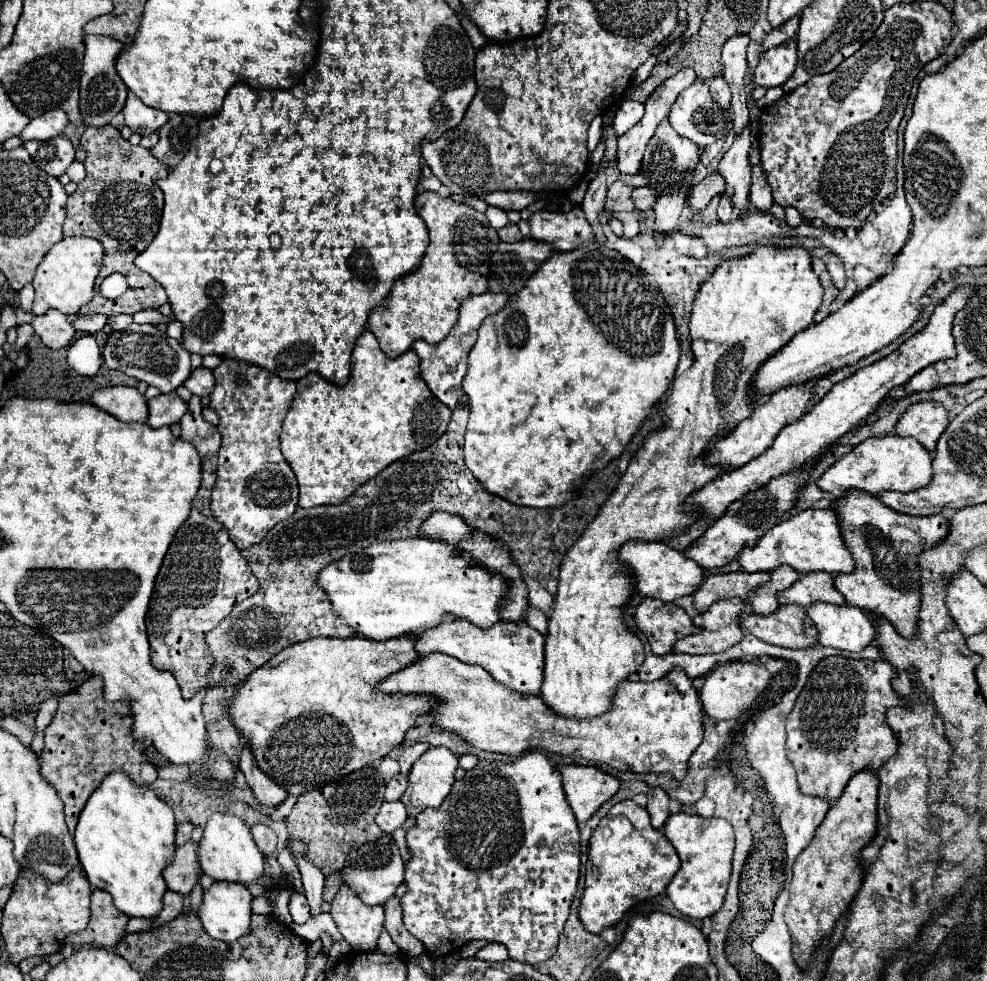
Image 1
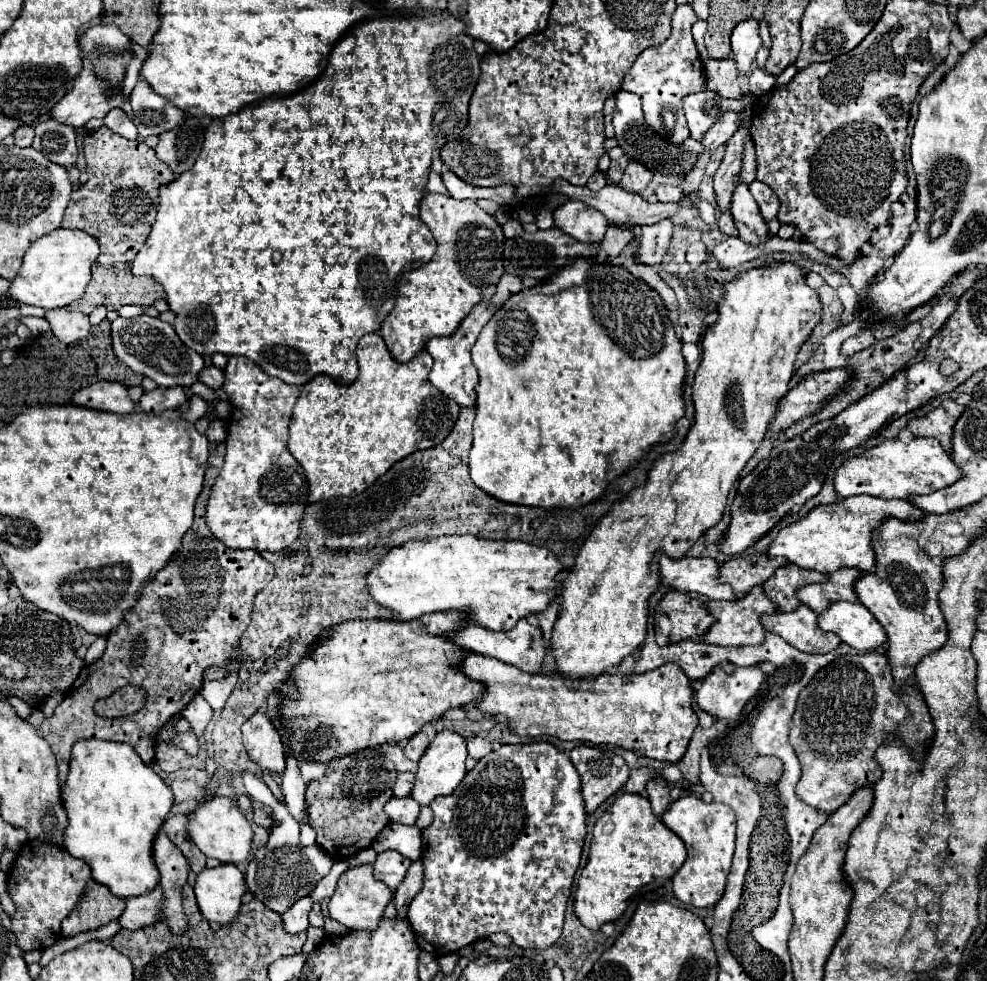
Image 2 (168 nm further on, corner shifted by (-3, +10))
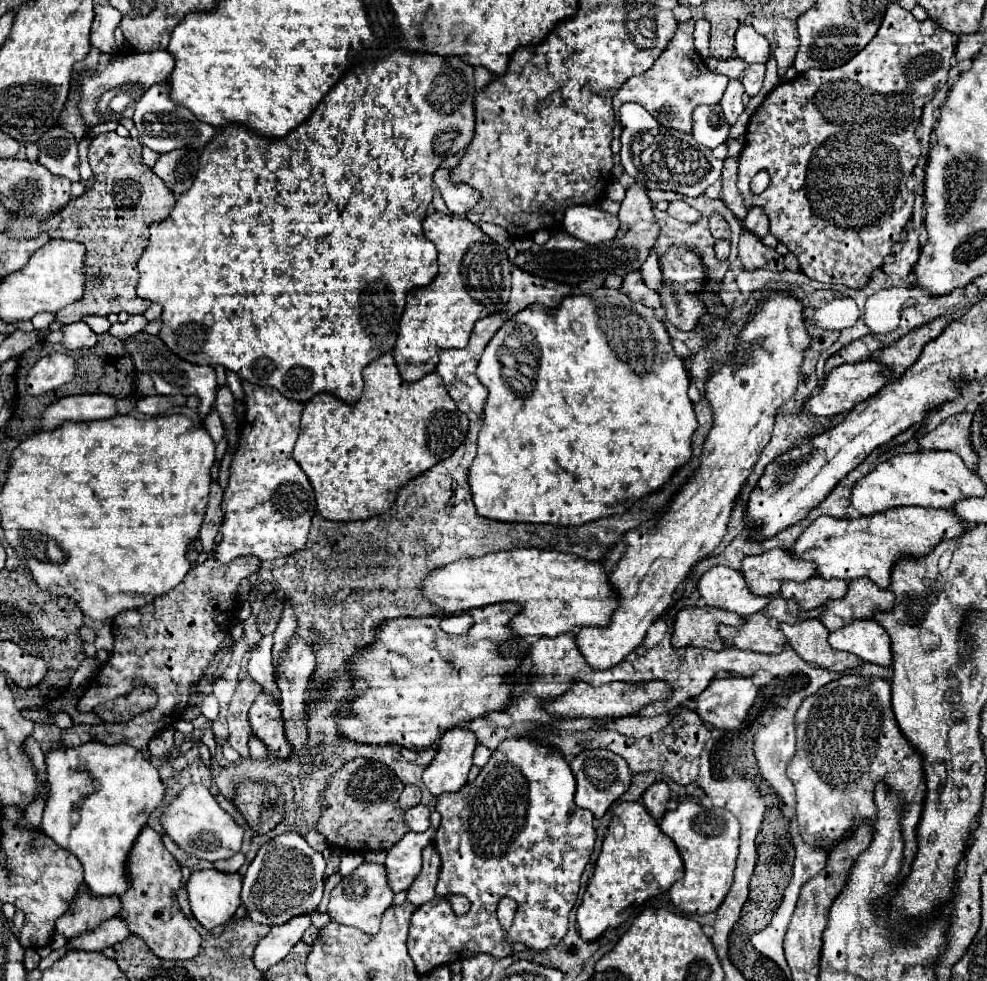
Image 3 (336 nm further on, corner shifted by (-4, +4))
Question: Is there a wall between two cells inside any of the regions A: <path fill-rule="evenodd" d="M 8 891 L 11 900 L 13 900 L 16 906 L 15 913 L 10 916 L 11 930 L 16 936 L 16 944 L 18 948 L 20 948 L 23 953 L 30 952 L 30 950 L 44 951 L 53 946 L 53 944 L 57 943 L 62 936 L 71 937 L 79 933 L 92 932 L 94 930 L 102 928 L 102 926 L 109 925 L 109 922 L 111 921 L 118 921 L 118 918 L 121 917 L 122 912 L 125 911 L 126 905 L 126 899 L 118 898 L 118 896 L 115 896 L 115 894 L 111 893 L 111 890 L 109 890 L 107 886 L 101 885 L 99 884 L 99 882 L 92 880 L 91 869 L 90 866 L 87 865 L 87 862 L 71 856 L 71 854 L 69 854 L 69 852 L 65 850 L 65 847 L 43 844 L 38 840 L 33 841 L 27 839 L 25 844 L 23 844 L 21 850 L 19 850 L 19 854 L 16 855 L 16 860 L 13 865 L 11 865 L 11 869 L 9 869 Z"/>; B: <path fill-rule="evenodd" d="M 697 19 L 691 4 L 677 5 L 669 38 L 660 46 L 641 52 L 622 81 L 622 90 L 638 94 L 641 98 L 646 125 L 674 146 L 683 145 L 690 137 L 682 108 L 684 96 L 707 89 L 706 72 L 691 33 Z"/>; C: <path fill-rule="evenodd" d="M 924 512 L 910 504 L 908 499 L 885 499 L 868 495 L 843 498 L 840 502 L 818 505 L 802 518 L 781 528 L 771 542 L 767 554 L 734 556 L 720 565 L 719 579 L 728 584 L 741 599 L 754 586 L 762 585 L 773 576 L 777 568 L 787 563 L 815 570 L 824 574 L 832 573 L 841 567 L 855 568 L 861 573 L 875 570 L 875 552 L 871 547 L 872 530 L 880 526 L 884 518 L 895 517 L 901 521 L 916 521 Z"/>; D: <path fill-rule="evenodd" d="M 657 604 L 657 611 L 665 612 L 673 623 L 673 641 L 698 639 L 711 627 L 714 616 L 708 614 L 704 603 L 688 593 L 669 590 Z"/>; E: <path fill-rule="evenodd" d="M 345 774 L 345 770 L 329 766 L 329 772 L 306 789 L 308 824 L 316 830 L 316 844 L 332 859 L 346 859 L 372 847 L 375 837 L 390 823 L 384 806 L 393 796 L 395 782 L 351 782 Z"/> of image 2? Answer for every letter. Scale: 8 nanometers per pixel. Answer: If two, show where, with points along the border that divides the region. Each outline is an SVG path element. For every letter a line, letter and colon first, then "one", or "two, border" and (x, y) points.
A: two, border (91, 878), (86, 883), (77, 904), (61, 921), (61, 933), (63, 935)
B: one
C: two, border (765, 555), (770, 557), (781, 556), (788, 562)
D: one
E: one

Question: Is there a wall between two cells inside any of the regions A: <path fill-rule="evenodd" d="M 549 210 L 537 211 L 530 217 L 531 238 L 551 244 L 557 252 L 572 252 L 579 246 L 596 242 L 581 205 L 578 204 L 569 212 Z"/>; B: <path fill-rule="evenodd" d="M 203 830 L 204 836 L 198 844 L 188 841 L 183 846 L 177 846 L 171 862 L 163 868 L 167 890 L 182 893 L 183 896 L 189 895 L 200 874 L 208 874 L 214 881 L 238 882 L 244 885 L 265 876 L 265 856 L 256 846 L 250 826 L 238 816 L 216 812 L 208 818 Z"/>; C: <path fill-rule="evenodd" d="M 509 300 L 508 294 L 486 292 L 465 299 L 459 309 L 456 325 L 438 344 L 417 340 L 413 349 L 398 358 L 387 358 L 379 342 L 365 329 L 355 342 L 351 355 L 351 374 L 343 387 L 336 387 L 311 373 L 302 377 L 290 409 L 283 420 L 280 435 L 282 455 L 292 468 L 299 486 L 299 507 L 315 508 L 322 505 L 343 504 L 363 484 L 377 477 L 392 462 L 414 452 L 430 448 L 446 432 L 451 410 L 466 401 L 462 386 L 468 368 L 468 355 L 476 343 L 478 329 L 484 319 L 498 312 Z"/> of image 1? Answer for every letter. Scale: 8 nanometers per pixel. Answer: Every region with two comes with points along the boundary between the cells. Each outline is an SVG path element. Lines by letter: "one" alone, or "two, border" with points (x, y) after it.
A: one
B: two, border (199, 843), (197, 855), (199, 871), (201, 873)
C: two, border (413, 349), (419, 358), (423, 381), (431, 393), (450, 410)

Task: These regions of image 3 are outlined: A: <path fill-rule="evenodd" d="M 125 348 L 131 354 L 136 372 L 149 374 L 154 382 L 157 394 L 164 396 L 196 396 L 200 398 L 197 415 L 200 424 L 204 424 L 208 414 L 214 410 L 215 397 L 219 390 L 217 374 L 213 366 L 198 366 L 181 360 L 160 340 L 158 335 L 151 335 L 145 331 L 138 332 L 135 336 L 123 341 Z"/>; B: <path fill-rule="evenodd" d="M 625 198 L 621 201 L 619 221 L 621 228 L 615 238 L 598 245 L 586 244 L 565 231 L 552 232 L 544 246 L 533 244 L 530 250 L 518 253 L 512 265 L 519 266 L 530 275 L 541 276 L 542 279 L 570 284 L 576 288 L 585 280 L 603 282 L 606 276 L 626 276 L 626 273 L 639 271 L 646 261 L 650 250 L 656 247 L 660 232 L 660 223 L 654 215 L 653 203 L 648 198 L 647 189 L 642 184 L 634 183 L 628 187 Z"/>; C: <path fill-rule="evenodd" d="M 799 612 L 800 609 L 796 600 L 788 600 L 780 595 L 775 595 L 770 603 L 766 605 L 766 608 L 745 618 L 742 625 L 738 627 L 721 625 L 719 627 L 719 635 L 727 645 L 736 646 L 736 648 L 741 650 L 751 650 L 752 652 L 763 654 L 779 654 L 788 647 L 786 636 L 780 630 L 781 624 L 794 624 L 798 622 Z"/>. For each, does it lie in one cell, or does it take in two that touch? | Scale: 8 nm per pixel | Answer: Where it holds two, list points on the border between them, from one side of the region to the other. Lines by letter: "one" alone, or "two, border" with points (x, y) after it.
A: one
B: one
C: one

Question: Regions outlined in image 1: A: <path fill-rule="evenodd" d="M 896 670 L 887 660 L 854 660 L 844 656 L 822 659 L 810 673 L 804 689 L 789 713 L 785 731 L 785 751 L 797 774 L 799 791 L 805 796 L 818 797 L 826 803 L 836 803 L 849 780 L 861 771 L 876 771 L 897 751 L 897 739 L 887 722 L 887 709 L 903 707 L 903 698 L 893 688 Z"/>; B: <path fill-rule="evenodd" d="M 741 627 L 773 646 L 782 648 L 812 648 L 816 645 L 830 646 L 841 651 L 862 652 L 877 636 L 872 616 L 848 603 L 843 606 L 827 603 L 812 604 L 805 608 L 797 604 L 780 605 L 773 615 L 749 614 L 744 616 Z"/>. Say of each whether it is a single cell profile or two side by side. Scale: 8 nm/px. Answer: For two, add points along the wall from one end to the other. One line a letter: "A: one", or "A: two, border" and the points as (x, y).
A: one
B: two, border (805, 608), (805, 614), (816, 631), (819, 644)

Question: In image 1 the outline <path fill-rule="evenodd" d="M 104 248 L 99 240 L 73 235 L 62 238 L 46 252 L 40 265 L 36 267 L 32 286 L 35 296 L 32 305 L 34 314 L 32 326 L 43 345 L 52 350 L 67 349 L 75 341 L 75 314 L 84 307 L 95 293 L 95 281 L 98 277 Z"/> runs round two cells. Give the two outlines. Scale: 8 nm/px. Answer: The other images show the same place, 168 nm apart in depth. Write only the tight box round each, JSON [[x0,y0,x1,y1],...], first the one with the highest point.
[[32,235,104,318],[32,309,75,350]]

